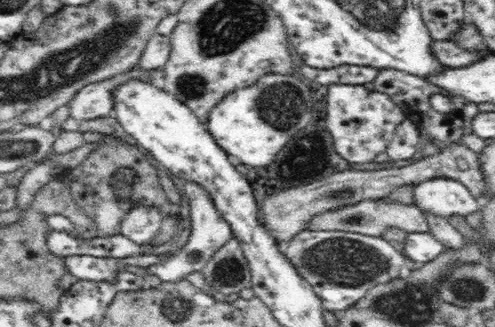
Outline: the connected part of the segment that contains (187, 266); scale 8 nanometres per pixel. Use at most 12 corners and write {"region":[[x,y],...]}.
{"region":[[185,181],[190,236],[147,270],[161,282],[201,271],[233,237],[212,195]]}

